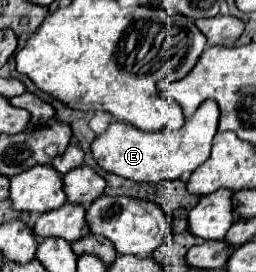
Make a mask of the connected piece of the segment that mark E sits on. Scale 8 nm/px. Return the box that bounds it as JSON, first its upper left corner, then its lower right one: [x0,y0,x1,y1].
[90,100,218,182]

